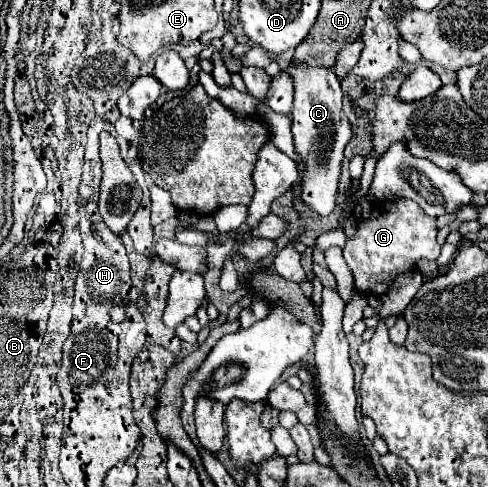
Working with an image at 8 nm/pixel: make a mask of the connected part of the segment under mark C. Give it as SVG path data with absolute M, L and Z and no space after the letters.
M298 62L298 64L290 64L286 70L292 78L294 84L294 106L292 106L292 134L294 134L294 142L296 142L296 150L298 154L304 158L306 162L306 176L302 180L302 198L304 202L318 214L328 216L337 205L337 197L339 194L339 176L340 162L344 158L344 146L348 144L348 140L352 138L352 130L350 130L350 122L342 110L342 88L340 82L334 74L332 68L326 66L318 66L318 68L310 68L306 62Z

